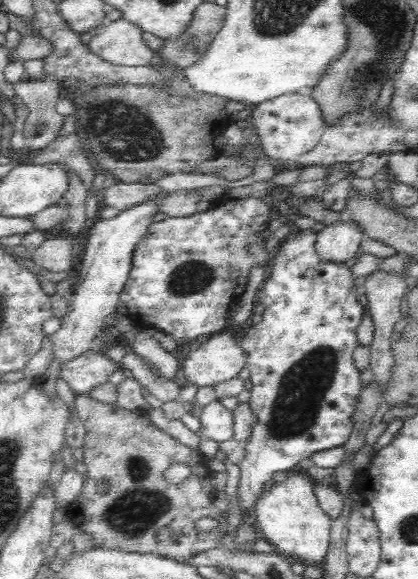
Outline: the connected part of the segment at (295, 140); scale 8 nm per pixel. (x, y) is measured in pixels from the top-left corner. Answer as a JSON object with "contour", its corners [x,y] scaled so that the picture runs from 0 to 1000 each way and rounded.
{"contour":[[[722,162],[672,164],[672,168],[603,183],[596,214],[624,268],[639,269],[656,285],[708,282],[718,271],[758,254],[780,225],[778,207],[761,178],[742,166]]]}

